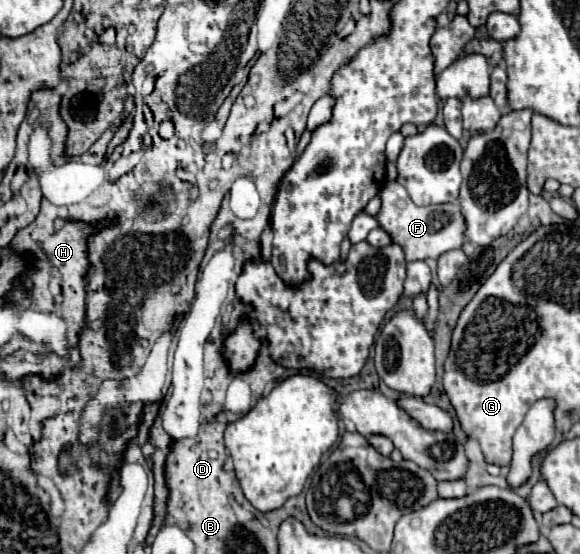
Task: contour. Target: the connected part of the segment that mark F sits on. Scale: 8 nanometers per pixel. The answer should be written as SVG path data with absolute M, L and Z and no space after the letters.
M387 181L383 185L383 191L379 193L379 197L381 197L383 205L381 205L381 211L377 213L377 221L387 233L391 233L393 243L403 247L407 261L429 259L429 257L437 259L447 251L461 249L463 243L467 241L467 233L465 233L467 225L465 225L463 211L457 201L419 207L409 199L405 187L399 185L397 181Z

